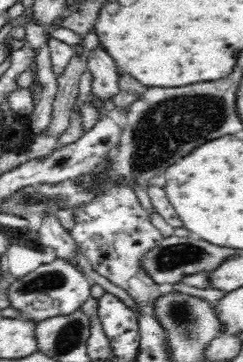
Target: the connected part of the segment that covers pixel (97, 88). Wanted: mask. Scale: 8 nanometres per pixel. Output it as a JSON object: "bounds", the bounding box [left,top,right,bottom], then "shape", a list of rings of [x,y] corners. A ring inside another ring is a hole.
{"bounds":[89,47,120,118],"shape":[[[100,47],[89,55],[89,70],[93,73],[90,104],[100,113],[100,118],[106,117],[105,102],[120,93],[119,73],[116,62]]]}

